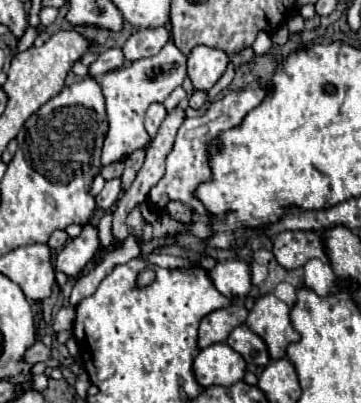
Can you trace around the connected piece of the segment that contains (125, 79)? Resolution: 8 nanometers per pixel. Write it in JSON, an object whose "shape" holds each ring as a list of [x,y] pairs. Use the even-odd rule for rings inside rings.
{"shape":[[[168,42],[156,56],[136,60],[112,72],[106,72],[100,84],[106,98],[106,112],[110,122],[108,136],[102,148],[102,164],[116,162],[122,156],[128,156],[134,150],[150,144],[150,136],[144,130],[146,110],[152,102],[164,102],[170,92],[182,84],[182,80],[186,78],[186,56],[172,42]]]}

